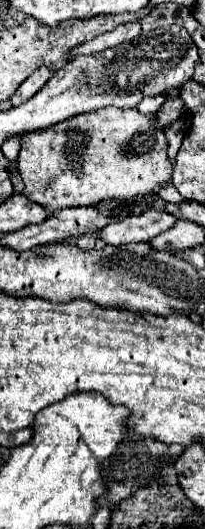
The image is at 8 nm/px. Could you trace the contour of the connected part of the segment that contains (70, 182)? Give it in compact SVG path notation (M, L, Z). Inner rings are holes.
M106 107L96 109L94 113L80 113L78 117L70 117L58 125L24 133L20 141L22 147L18 155L18 171L24 179L24 195L40 203L48 213L64 207L86 207L112 197L130 197L132 201L136 195L154 193L172 177L172 163L166 151L166 125L160 125L156 115L142 115L138 109Z

